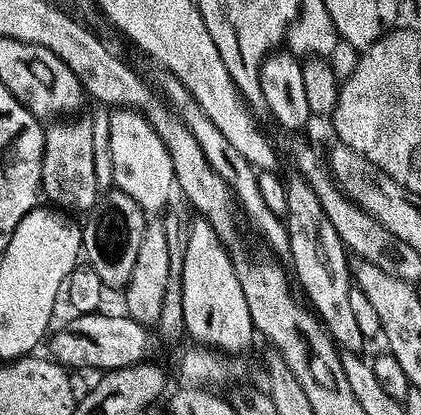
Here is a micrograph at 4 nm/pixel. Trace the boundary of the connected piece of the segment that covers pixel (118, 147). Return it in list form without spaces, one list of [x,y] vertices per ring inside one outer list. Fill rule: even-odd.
[[[121,109],[112,116],[111,152],[114,161],[116,190],[127,193],[135,205],[145,210],[146,216],[157,217],[175,195],[175,169],[167,145],[155,133],[148,119],[140,111]]]

